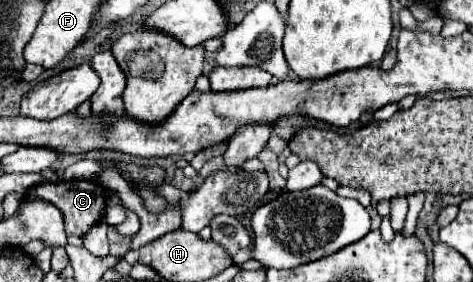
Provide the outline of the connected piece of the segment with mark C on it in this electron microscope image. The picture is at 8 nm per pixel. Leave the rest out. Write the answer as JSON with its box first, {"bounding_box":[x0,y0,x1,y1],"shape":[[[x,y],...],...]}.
{"bounding_box":[27,179,107,237],"shape":[[[73,179],[73,181],[57,181],[57,183],[39,183],[27,191],[27,201],[43,199],[53,203],[61,213],[65,221],[65,233],[85,237],[93,225],[97,225],[103,219],[105,207],[107,207],[107,189],[99,185],[95,179]]]}

